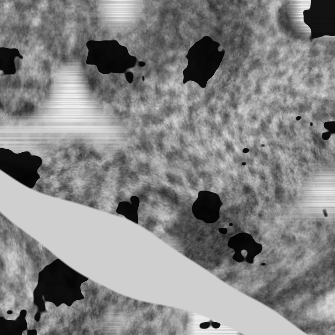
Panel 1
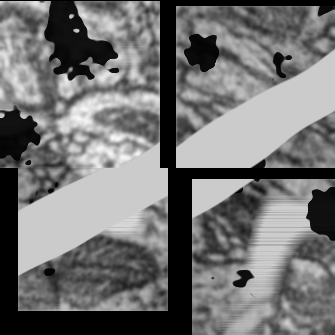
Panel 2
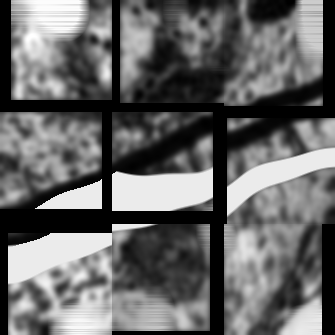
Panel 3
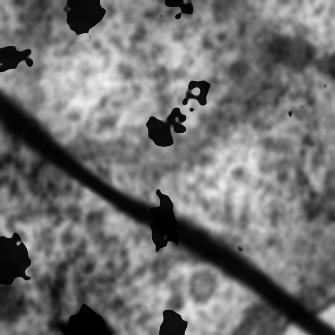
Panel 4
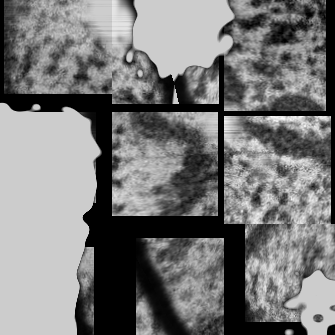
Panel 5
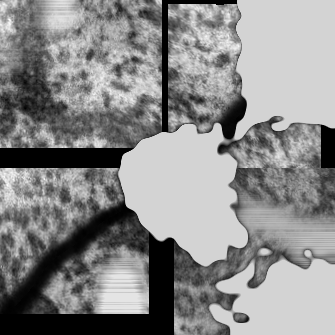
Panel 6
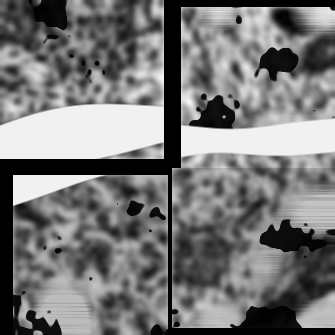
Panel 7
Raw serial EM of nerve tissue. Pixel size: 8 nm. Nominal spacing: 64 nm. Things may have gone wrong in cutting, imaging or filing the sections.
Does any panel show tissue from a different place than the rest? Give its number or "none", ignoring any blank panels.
2

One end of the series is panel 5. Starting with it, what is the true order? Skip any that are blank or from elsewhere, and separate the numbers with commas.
5, 6, 4, 3, 1, 7

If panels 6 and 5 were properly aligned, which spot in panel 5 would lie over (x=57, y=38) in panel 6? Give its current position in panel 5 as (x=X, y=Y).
(x=61, y=6)

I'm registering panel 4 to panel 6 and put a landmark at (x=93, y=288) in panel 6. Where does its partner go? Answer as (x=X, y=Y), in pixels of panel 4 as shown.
(x=140, y=311)

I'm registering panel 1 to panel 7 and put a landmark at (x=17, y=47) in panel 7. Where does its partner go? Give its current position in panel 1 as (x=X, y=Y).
(x=42, y=46)

